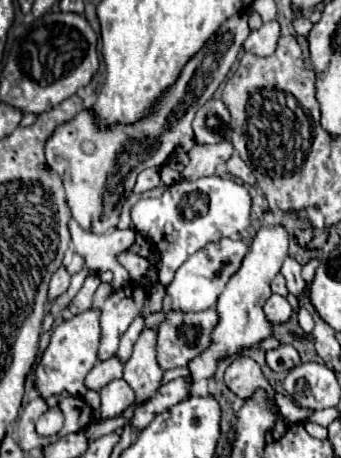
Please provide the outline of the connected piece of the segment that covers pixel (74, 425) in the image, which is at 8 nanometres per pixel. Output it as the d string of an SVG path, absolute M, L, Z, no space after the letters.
M60 396L60 402L58 406L62 408L64 412L64 428L62 432L58 434L60 438L70 434L70 432L80 432L84 430L90 422L92 422L92 408L86 404L84 398L76 398L76 396Z

